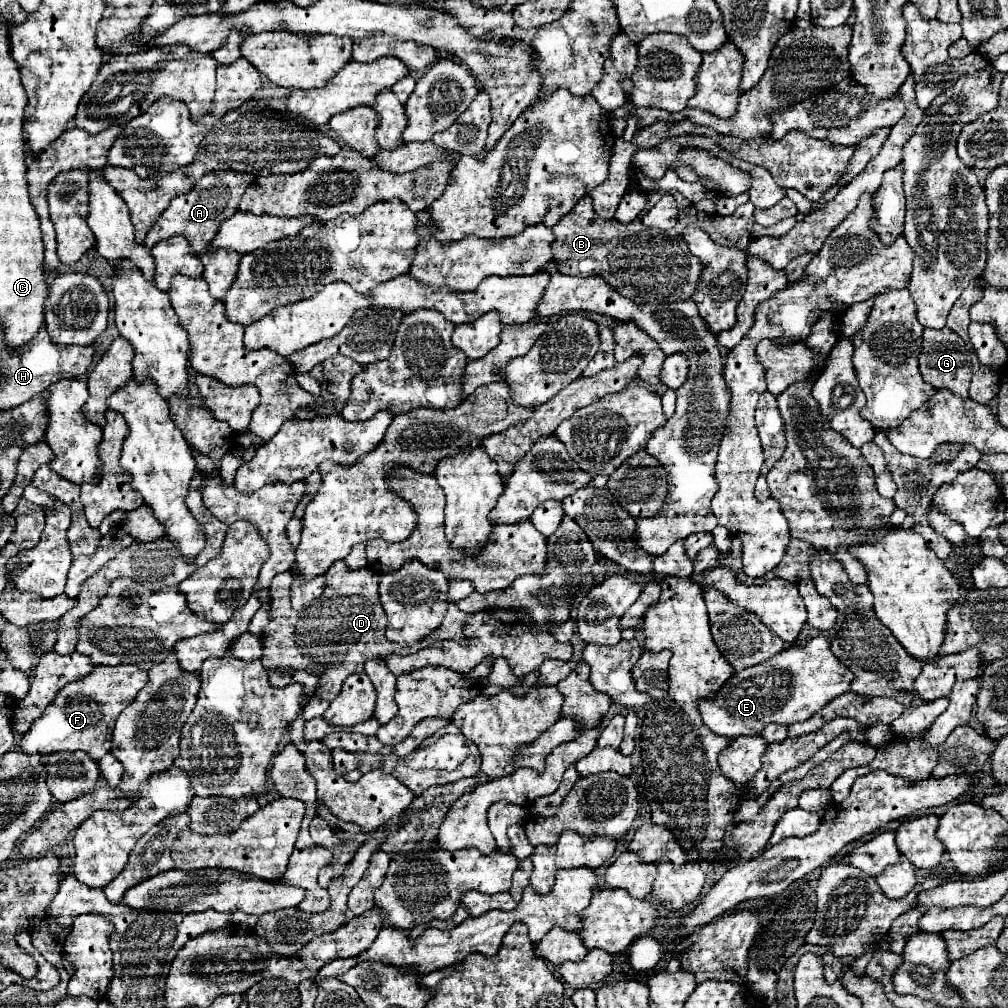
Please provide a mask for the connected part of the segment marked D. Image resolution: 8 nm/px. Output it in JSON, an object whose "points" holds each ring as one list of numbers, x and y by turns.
{"points":[[343,560,333,562,333,566,325,574,325,590,321,598,317,598,309,610,293,612,289,604,289,570,281,572,273,578,273,602,271,602,271,620,263,630,263,646,265,654,261,658,267,672,273,670,305,670,319,676,317,690,313,698,319,700,333,700,343,680,349,674,361,674,363,664,371,658,385,658,389,654,411,654,419,648,427,648,437,640,453,640,453,642,469,642,463,634,463,624,471,614,461,612,457,604,447,608,445,620,439,628,435,628,429,636,415,642,411,648,397,646,395,642,385,638,387,618,379,602,377,590,379,574,369,568,351,570,345,566]]}

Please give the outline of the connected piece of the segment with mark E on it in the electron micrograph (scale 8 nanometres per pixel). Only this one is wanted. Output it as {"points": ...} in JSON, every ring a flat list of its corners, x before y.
{"points":[[815,636,803,646,795,644,785,648,769,662,761,662,757,666,735,672,711,700,699,700,699,714,703,724,719,736,753,736,761,734,761,730,771,722,783,726,805,722,835,696,849,692,853,678,855,676,851,670,831,652,829,640,825,636]]}

